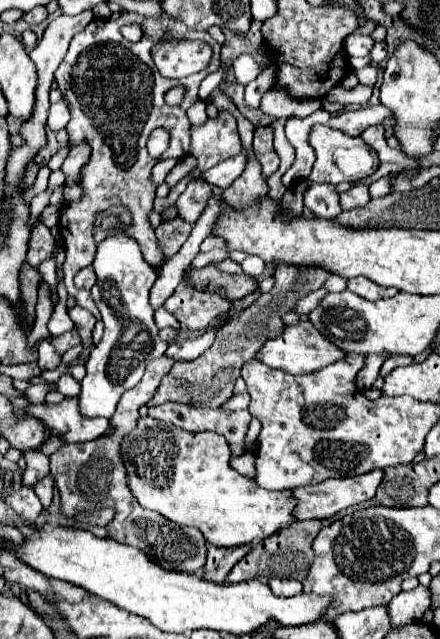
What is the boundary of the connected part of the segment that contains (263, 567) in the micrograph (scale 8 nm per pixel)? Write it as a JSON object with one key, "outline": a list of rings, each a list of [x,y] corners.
{"outline":[[[298,520],[296,524],[290,524],[288,528],[282,528],[280,532],[272,534],[270,538],[254,544],[254,548],[248,552],[246,558],[242,558],[226,578],[230,584],[238,584],[242,580],[252,580],[252,578],[288,578],[288,580],[298,580],[302,582],[306,578],[306,572],[310,570],[310,564],[314,560],[314,550],[312,542],[316,534],[320,532],[322,526],[332,524],[332,520]]]}

